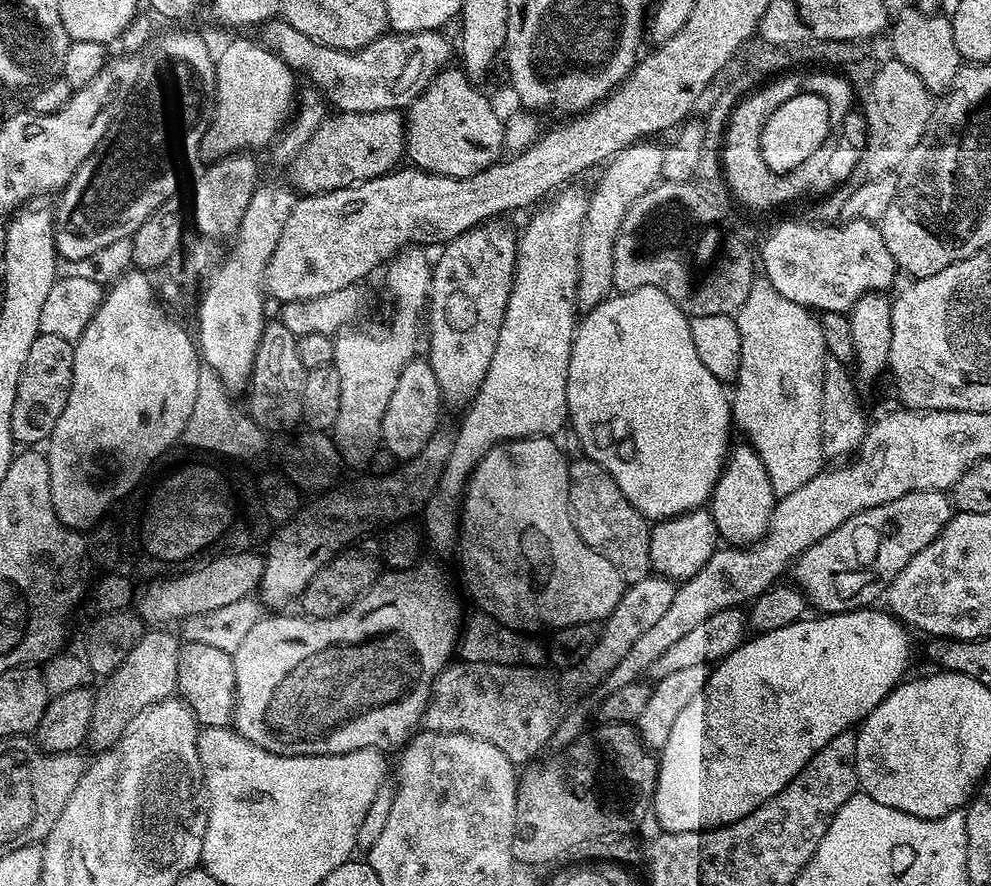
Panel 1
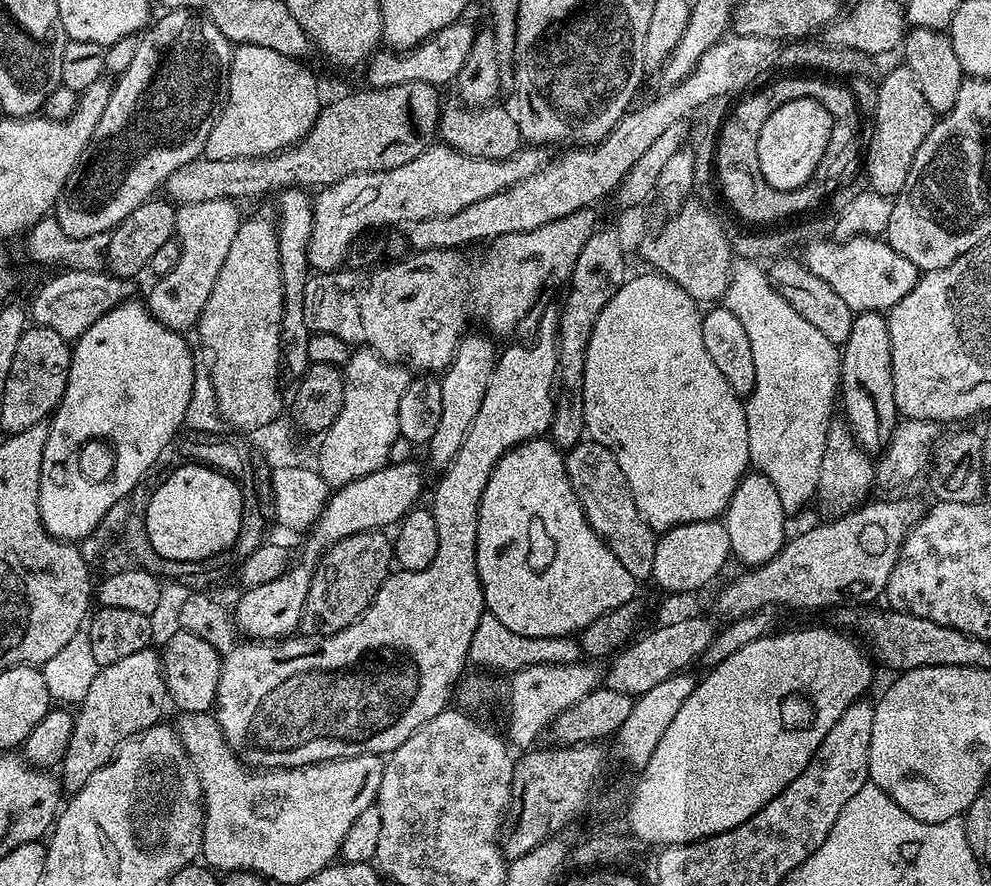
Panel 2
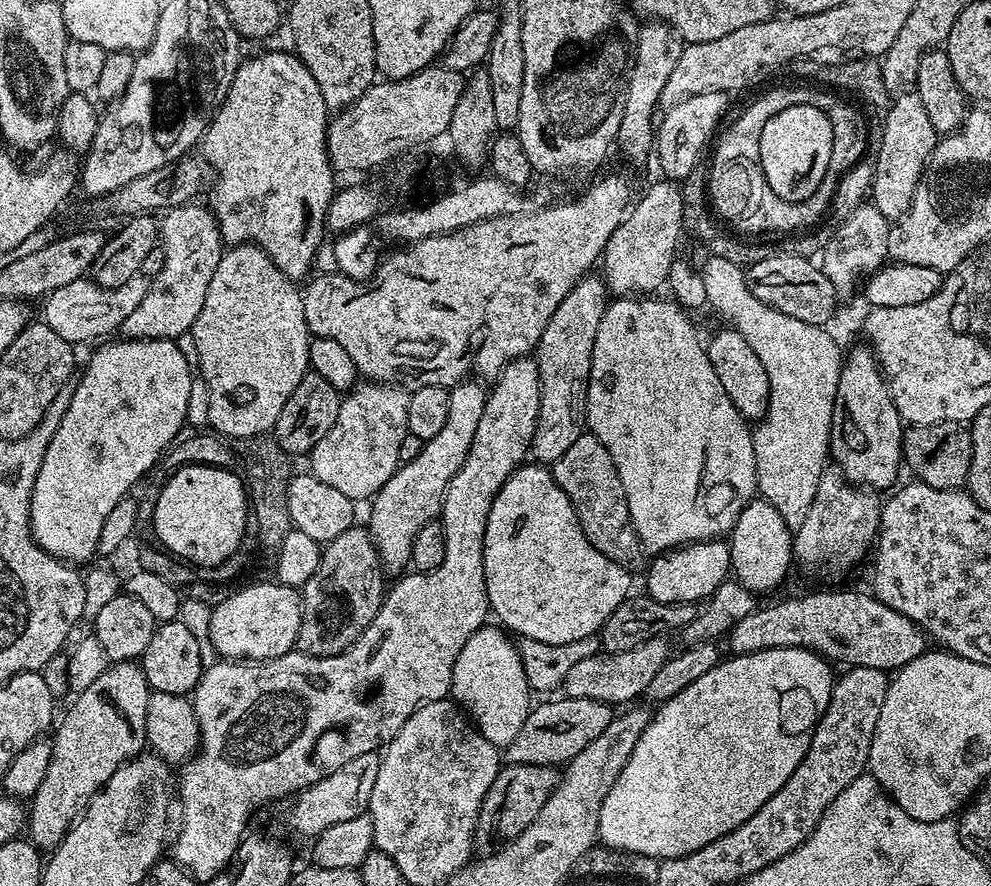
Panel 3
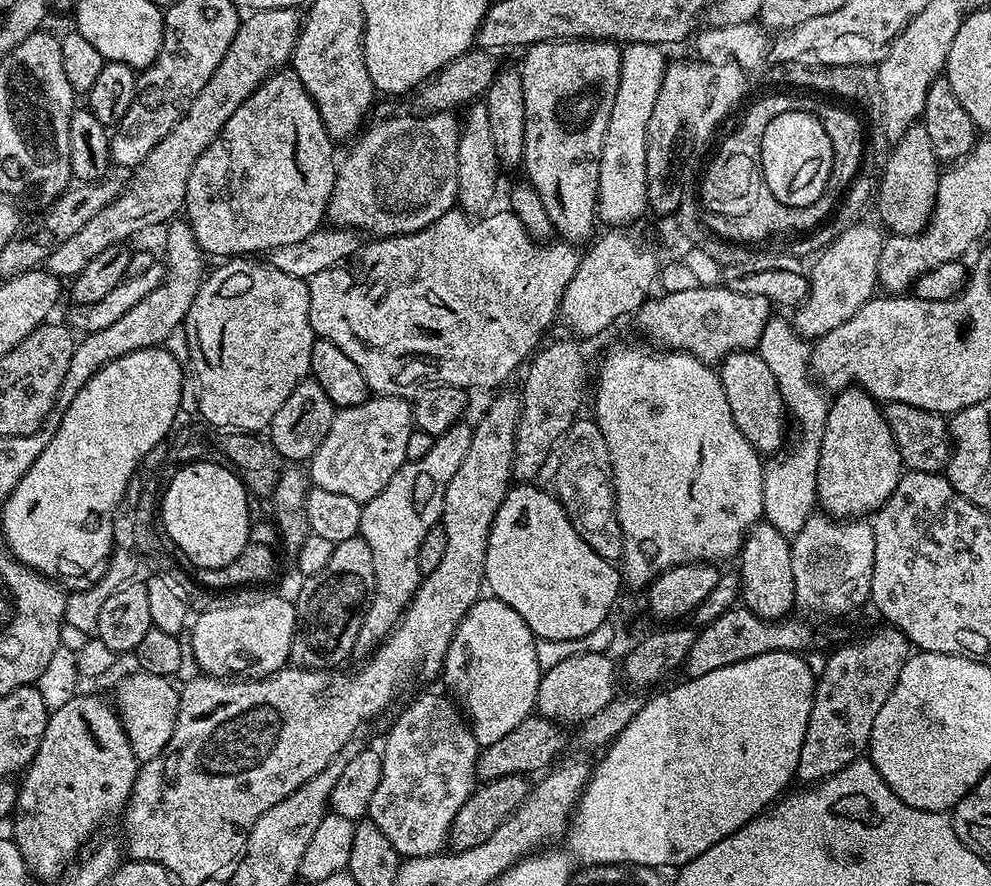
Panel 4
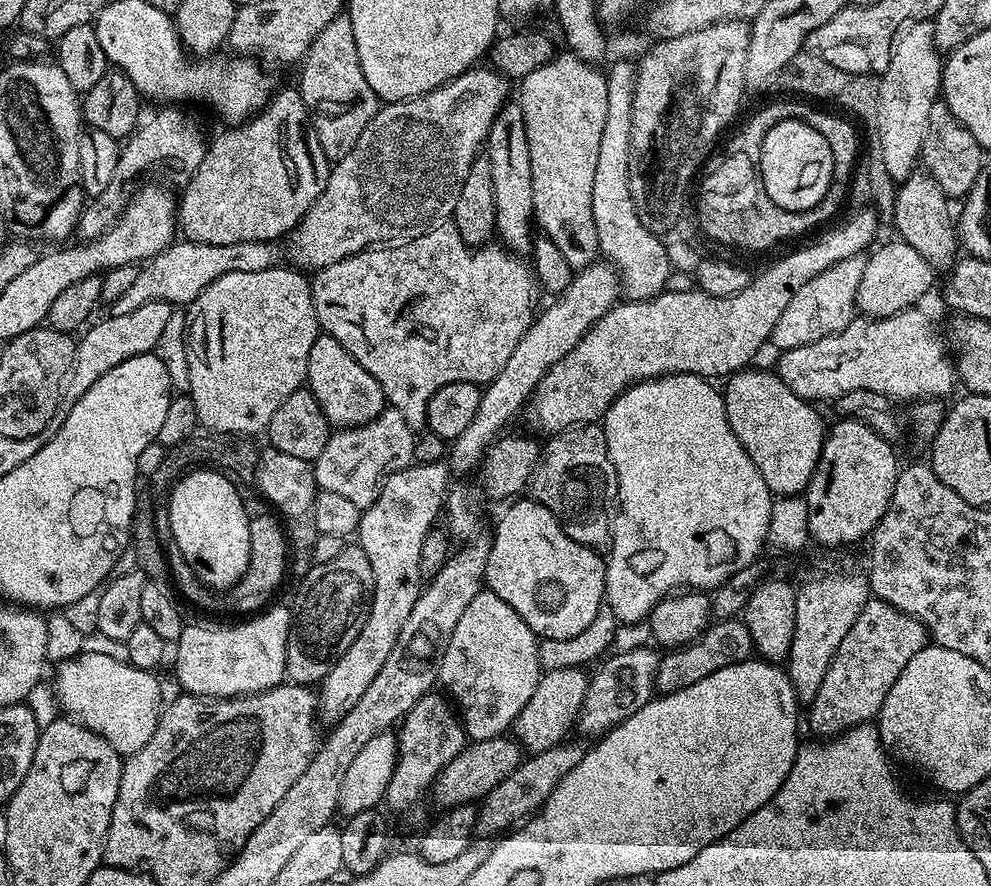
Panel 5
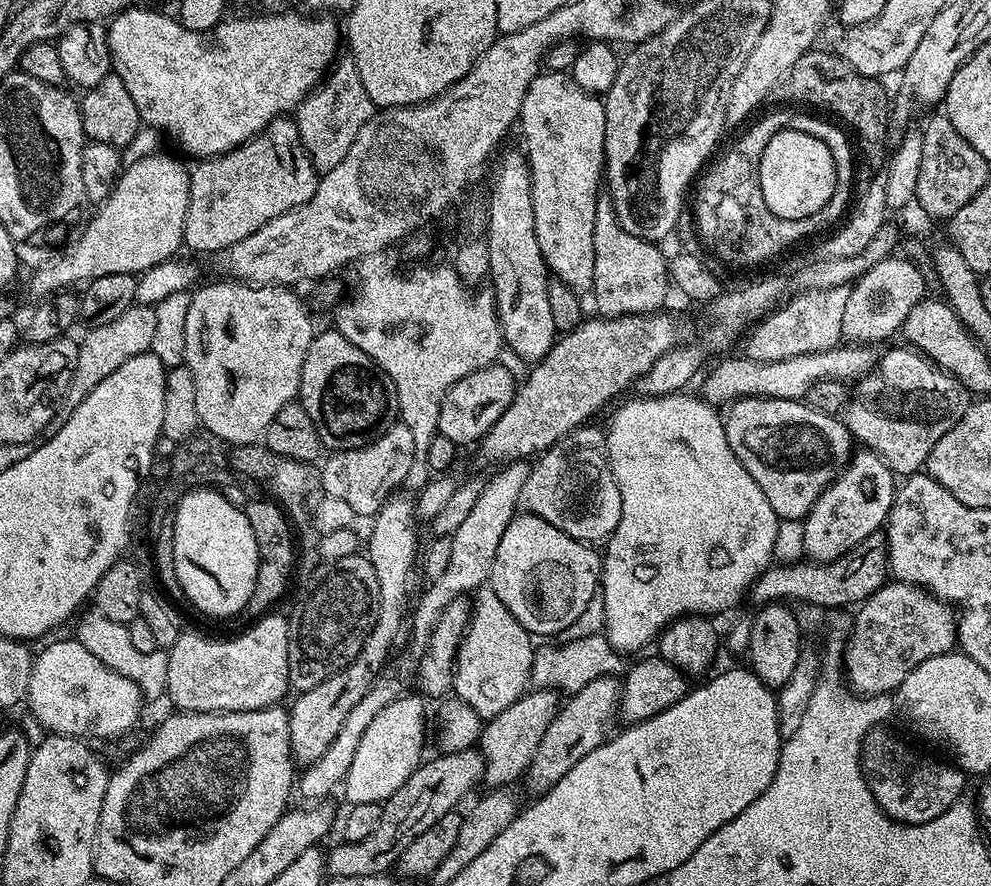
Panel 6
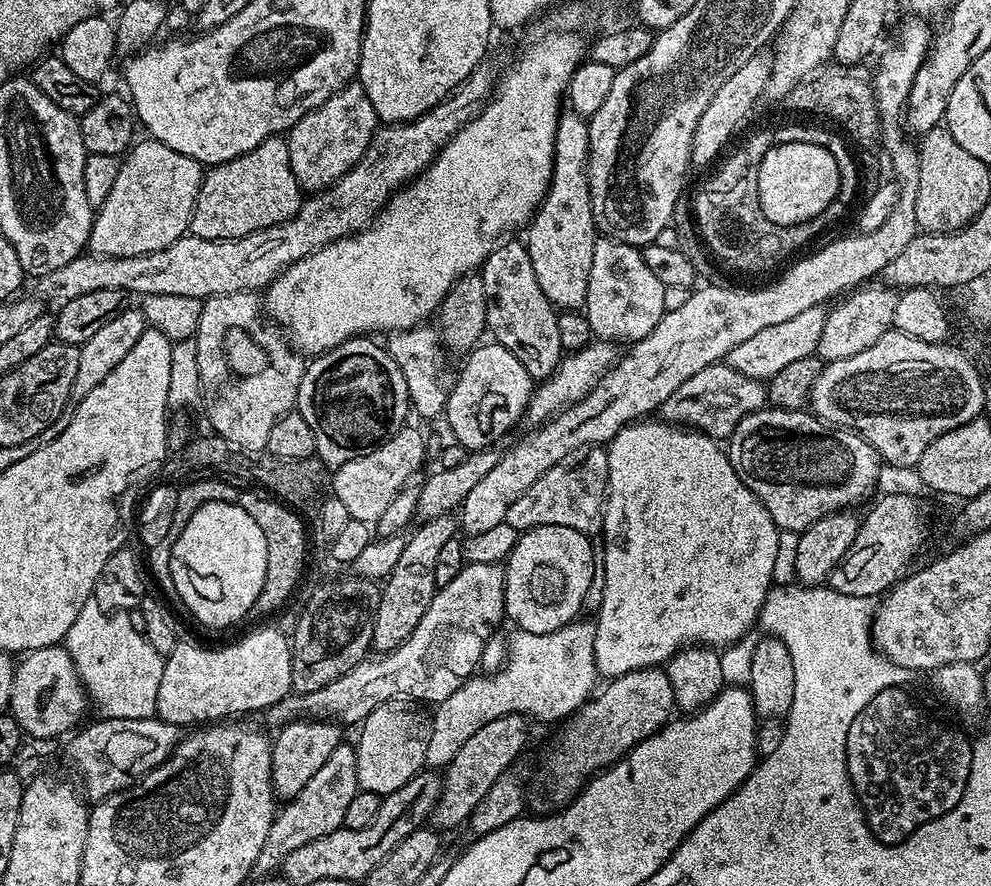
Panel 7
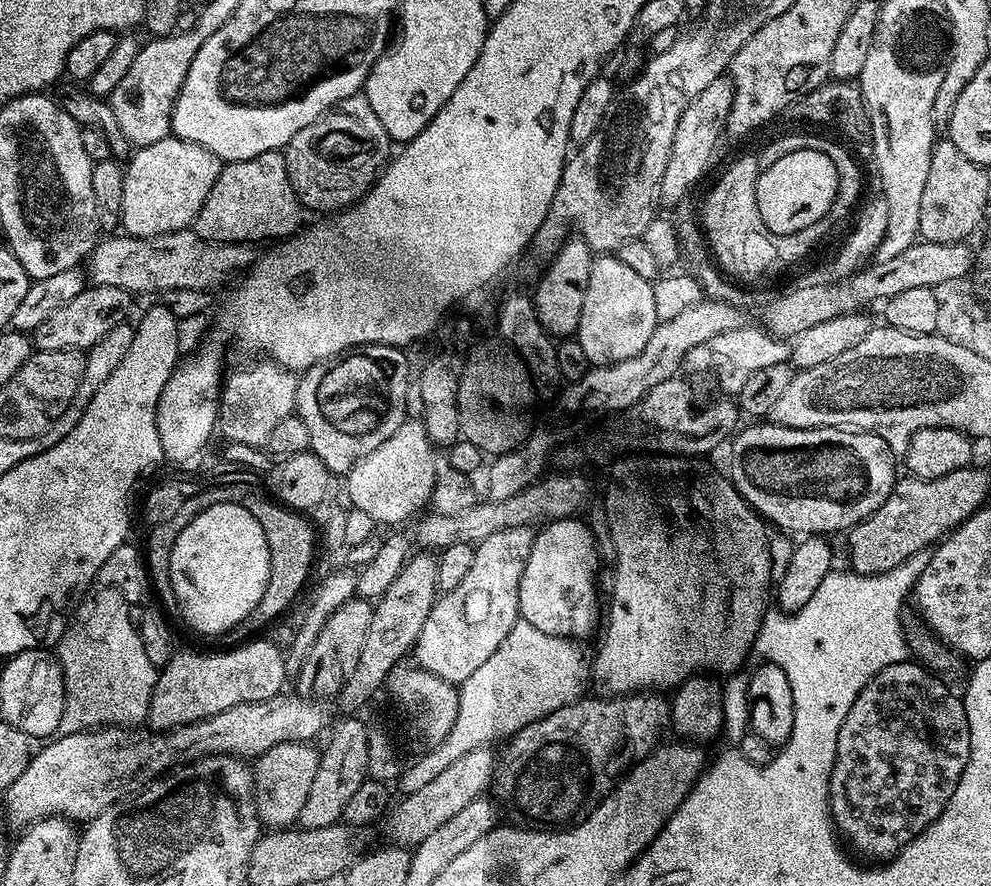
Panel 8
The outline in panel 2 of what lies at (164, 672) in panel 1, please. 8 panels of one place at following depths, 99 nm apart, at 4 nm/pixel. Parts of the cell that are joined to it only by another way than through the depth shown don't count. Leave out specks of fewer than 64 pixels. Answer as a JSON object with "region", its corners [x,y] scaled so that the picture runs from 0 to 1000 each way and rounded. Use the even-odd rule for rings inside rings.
{"region":[[[150,729],[131,738],[120,747],[101,754],[95,770],[76,800],[75,828],[71,831],[71,842],[67,842],[63,863],[63,885],[70,895],[84,887],[107,860],[111,860],[118,844],[137,831],[143,824],[162,816],[165,795],[171,793],[170,775],[165,769],[165,746],[160,735]]]}

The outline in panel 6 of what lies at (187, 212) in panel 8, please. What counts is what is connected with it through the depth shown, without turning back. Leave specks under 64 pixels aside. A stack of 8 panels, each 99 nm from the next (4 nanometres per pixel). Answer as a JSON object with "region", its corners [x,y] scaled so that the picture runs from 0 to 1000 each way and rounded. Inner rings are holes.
{"region":[[[158,174],[143,176],[132,182],[133,185],[124,191],[115,210],[115,214],[96,236],[97,239],[88,245],[83,261],[69,280],[57,293],[37,302],[31,308],[32,325],[37,335],[44,336],[62,327],[72,326],[72,321],[80,316],[90,318],[113,309],[140,309],[159,300],[163,296],[175,292],[178,283],[183,283],[186,274],[186,256],[188,255],[188,237],[192,233],[192,194],[185,190],[174,176]]]}

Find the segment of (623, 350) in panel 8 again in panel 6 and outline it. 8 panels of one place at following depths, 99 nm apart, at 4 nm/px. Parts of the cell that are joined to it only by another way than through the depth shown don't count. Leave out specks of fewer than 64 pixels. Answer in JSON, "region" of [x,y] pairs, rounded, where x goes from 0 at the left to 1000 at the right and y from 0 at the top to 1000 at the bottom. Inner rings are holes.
{"region":[[[605,225],[601,229],[601,245],[599,246],[599,318],[596,333],[601,334],[601,348],[606,358],[615,357],[652,357],[669,349],[669,337],[676,322],[674,310],[675,295],[666,286],[665,274],[649,271],[632,260],[622,245],[622,238],[617,226]]]}

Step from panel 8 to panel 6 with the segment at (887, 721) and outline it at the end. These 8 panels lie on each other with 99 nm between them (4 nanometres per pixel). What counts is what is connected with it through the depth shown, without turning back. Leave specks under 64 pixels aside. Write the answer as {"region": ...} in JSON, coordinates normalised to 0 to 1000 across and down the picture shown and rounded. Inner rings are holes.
{"region":[[[881,824],[873,831],[872,843],[868,845],[868,863],[886,910],[898,924],[905,926],[907,930],[938,928],[947,923],[947,919],[959,914],[959,910],[963,910],[963,905],[974,897],[975,872],[965,866],[964,861],[956,857],[939,858],[936,853],[927,853],[922,845],[915,844],[906,832],[888,825],[892,824]]]}

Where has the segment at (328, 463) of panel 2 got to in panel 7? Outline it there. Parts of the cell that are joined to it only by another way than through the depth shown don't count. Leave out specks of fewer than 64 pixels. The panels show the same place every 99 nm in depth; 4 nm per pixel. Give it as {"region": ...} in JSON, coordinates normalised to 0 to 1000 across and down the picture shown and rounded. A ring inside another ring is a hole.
{"region":[[[409,481],[392,497],[379,502],[361,517],[338,529],[333,537],[333,555],[349,570],[352,584],[374,593],[392,578],[408,545],[419,535],[428,519],[428,492],[420,483]]]}

